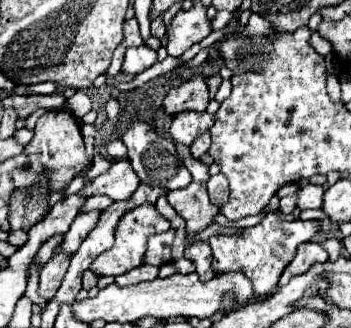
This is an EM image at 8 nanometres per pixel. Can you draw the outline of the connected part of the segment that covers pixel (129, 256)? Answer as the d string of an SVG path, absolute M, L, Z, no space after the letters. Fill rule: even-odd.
M139 206L139 208L131 210L129 214L125 214L121 218L121 222L119 222L119 226L115 230L115 244L113 244L113 248L107 250L107 252L103 252L99 258L95 258L95 262L91 264L91 270L95 274L101 274L101 276L107 276L107 274L109 276L125 274L127 270L131 270L131 268L135 268L135 266L141 264L141 258L145 254L145 242L147 242L147 238L151 234L159 234L159 232L167 230L169 226L171 226L171 222L165 216L161 216L155 206Z

